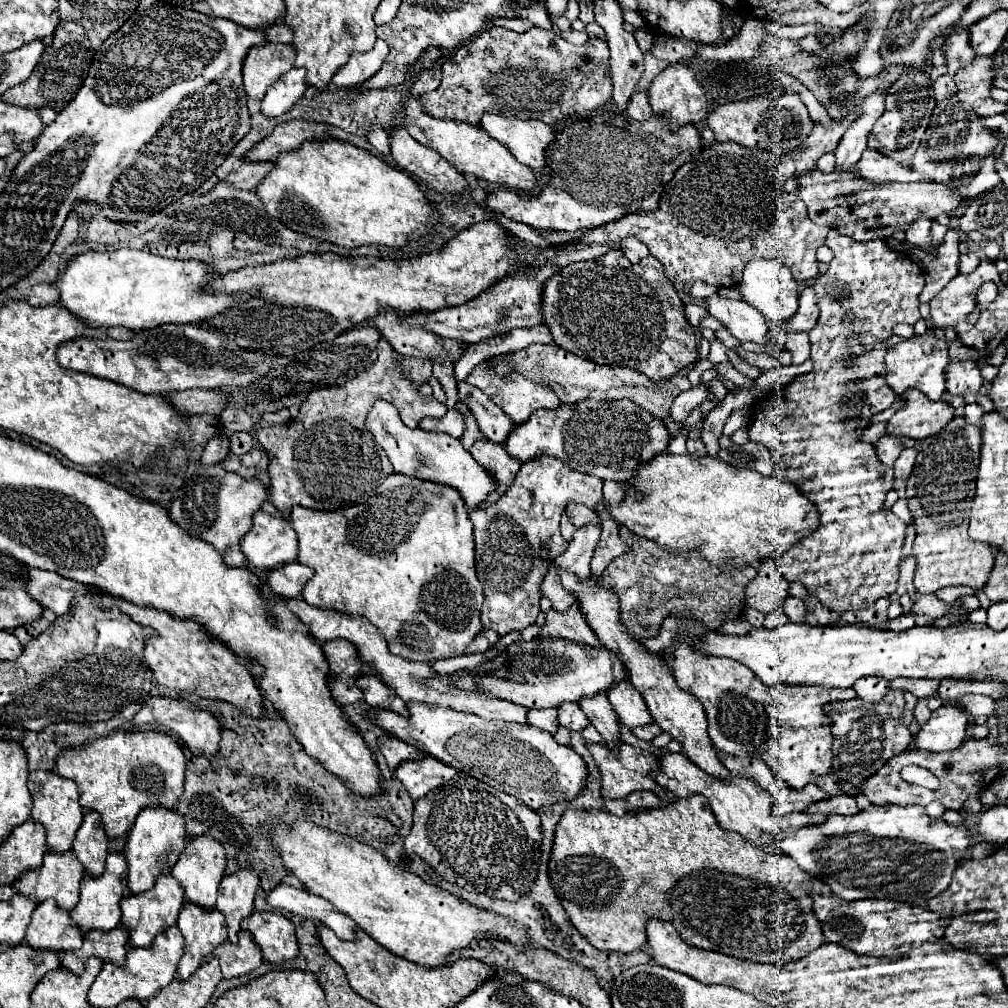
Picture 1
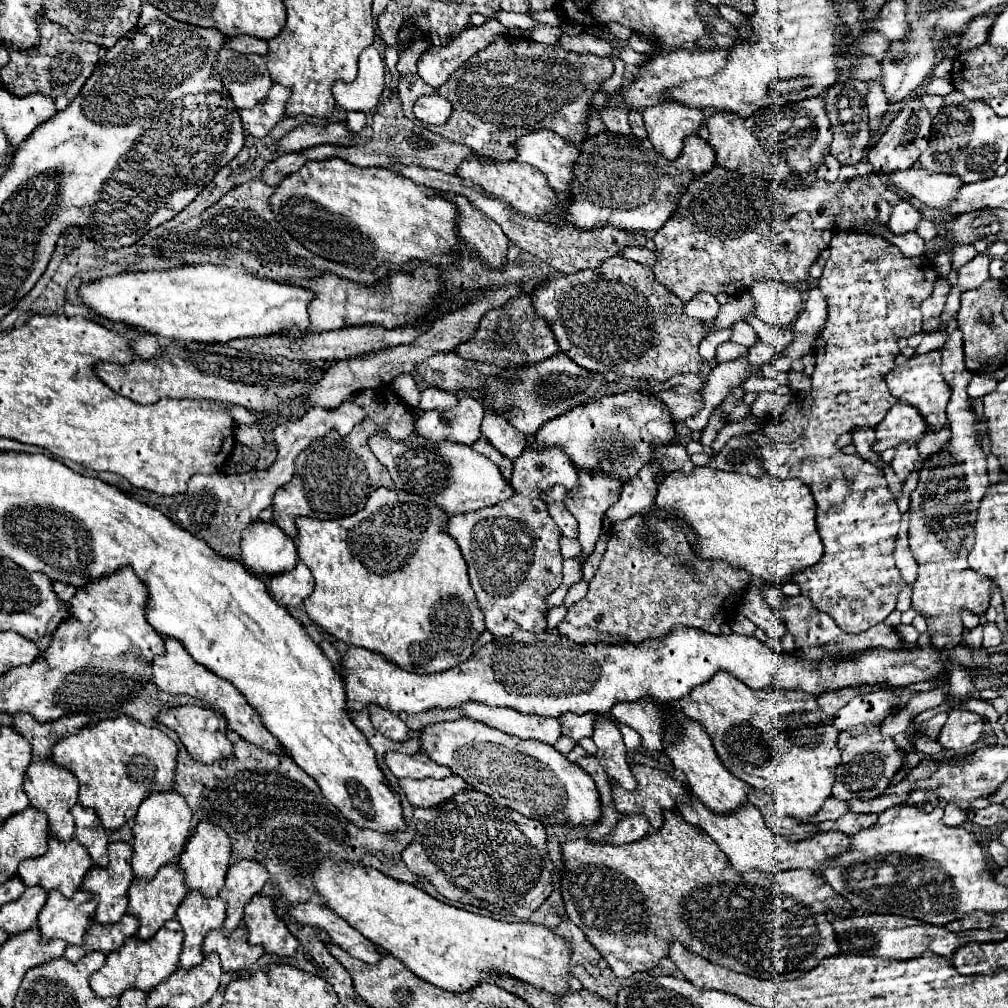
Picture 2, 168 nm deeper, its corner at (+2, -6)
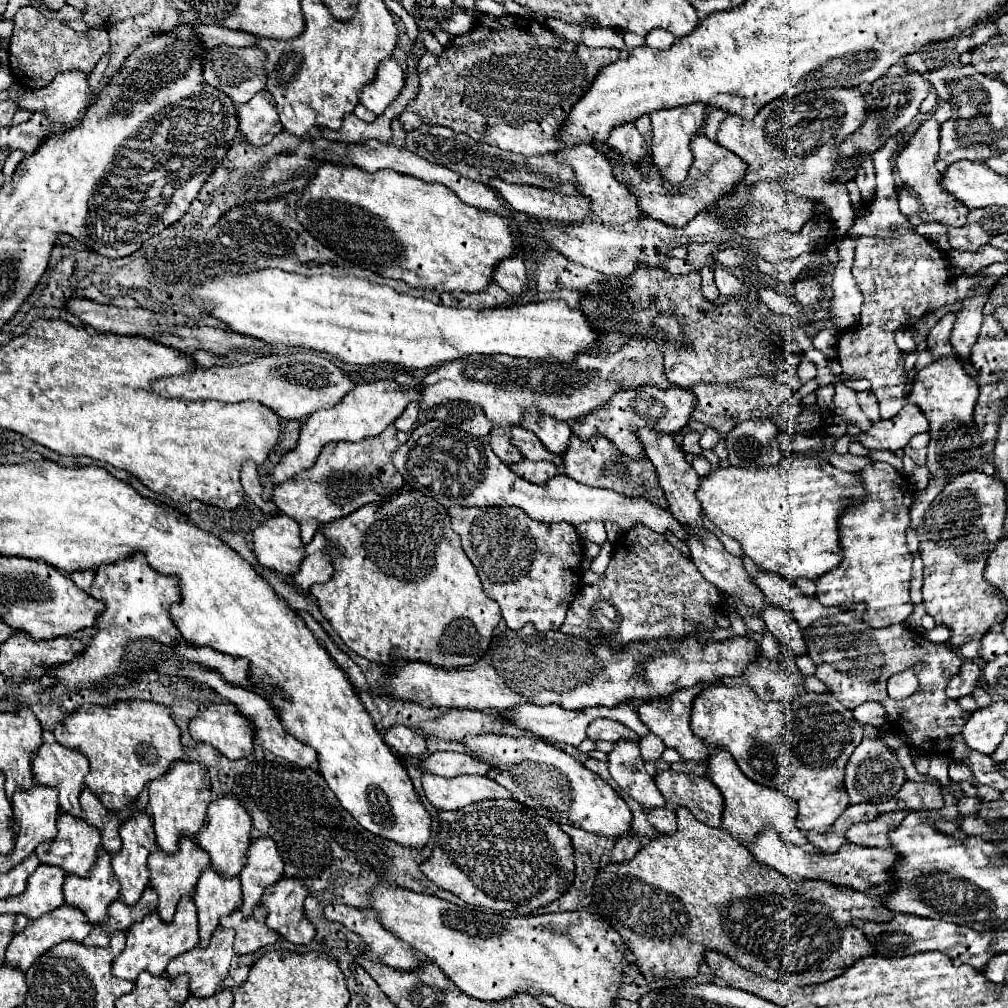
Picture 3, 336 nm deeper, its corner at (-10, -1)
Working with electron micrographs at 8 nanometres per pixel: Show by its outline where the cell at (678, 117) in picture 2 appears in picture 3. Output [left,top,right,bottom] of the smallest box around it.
[650,104,706,186]

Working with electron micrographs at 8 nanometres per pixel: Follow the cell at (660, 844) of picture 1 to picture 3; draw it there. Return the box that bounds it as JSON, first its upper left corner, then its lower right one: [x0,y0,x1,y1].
[592,808,894,986]

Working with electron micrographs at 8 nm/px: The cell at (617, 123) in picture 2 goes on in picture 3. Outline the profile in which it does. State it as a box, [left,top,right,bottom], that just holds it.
[608,122,648,164]

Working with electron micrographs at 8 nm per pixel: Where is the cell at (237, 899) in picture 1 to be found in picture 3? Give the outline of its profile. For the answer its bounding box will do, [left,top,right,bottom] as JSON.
[240,838,284,918]

